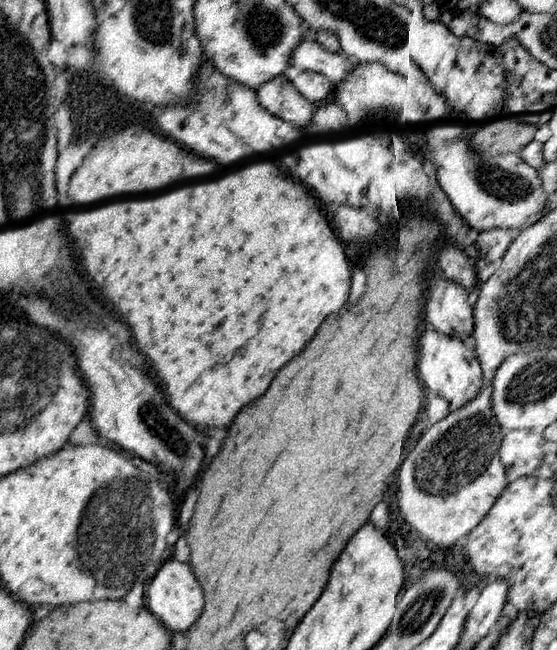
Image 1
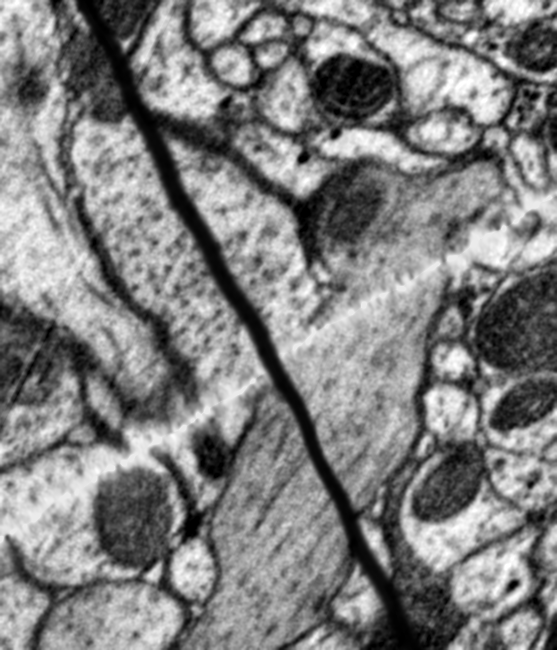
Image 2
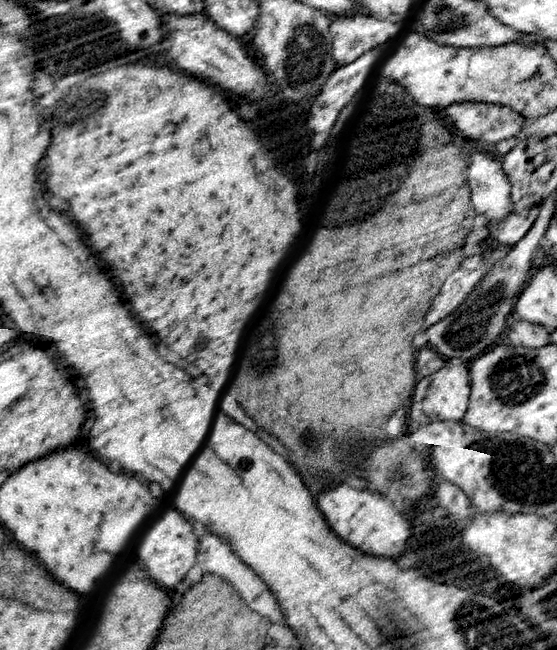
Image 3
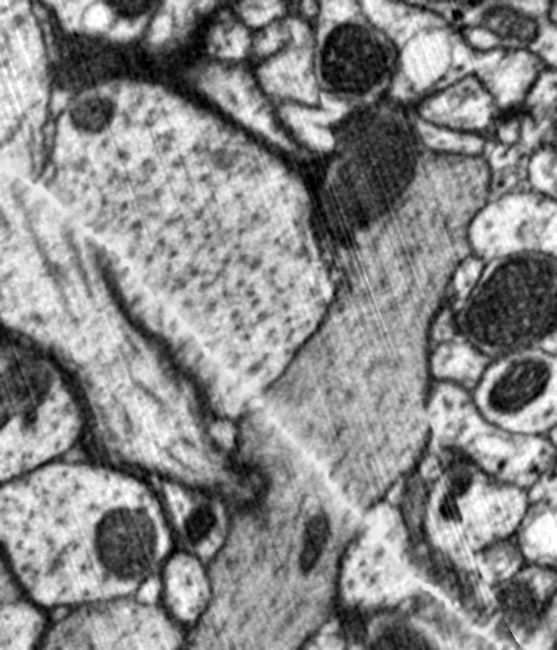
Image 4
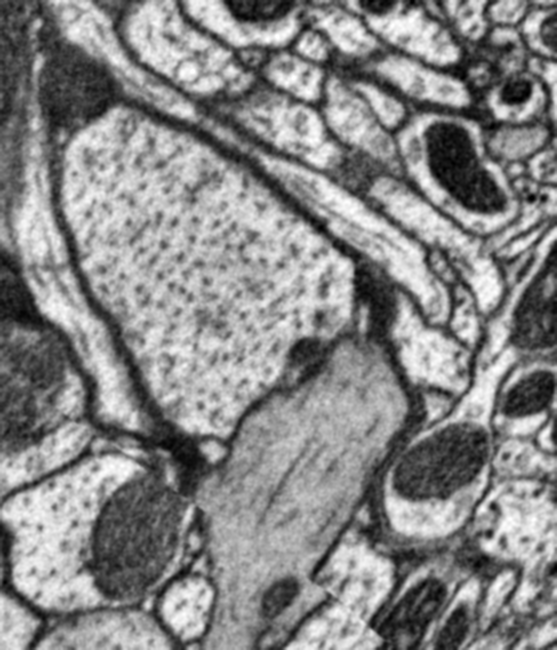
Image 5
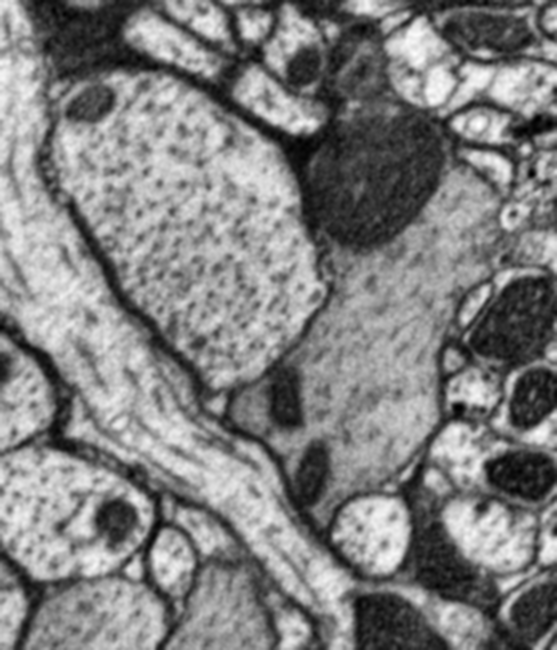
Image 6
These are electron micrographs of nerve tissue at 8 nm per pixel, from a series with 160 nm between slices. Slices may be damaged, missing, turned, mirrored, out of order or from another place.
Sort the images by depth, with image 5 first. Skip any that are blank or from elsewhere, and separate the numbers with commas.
5, 1, 2, 4, 6, 3

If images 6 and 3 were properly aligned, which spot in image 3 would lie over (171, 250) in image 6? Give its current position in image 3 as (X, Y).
(180, 260)

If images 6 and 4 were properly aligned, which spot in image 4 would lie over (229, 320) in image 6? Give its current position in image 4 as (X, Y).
(226, 325)

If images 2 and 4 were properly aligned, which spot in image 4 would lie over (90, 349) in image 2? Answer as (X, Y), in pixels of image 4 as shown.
(93, 368)

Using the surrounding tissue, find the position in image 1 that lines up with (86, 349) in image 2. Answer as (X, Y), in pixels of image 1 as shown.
(74, 350)

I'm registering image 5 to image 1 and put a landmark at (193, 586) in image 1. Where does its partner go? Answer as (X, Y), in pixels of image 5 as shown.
(203, 587)

